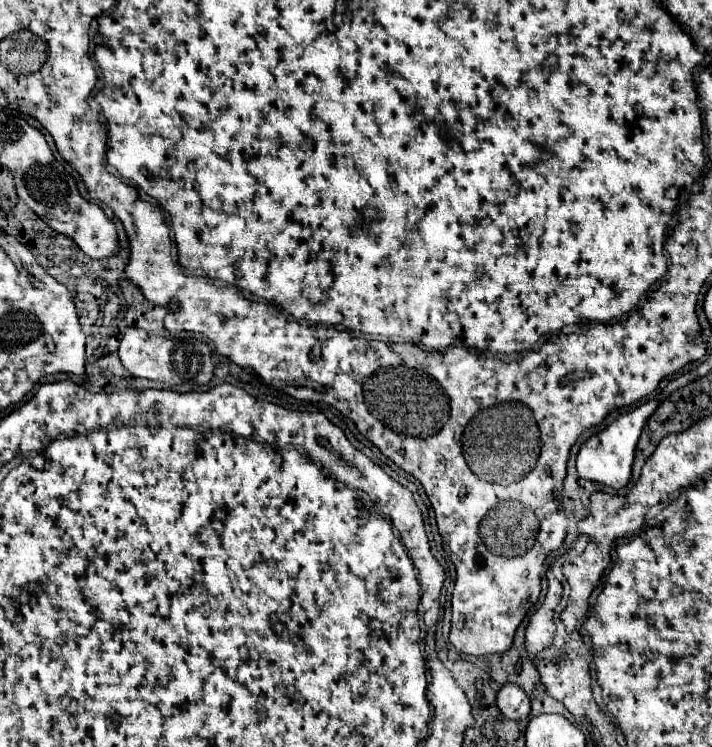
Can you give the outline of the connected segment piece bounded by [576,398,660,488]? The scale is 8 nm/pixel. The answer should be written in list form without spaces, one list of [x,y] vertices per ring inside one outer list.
[[[652,398],[644,404],[640,404],[638,408],[634,408],[632,412],[618,416],[606,430],[602,430],[600,434],[586,440],[580,446],[580,452],[578,452],[578,458],[576,458],[576,470],[578,470],[580,478],[592,480],[592,482],[598,482],[598,484],[604,484],[604,486],[612,486],[612,488],[624,488],[630,482],[630,476],[632,476],[634,450],[636,450],[638,438],[642,434],[642,428],[646,426],[648,418],[654,414],[658,404],[660,404],[660,398]]]

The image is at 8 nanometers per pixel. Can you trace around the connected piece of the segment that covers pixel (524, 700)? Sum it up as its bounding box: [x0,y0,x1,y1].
[496,684,530,720]

